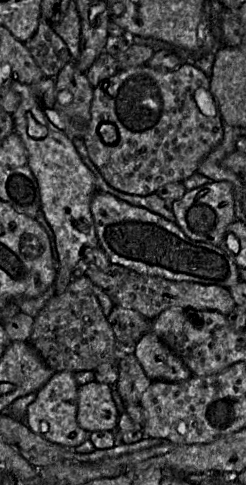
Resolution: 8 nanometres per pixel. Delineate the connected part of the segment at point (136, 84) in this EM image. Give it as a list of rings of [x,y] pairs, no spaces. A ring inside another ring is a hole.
[[[183,62],[171,71],[154,69],[148,65],[118,71],[94,88],[90,114],[83,135],[90,159],[111,187],[139,196],[150,195],[168,183],[182,182],[190,177],[223,136],[222,120],[210,91],[210,79],[190,62]],[[103,123],[116,126],[116,141],[105,142],[101,138]]]

